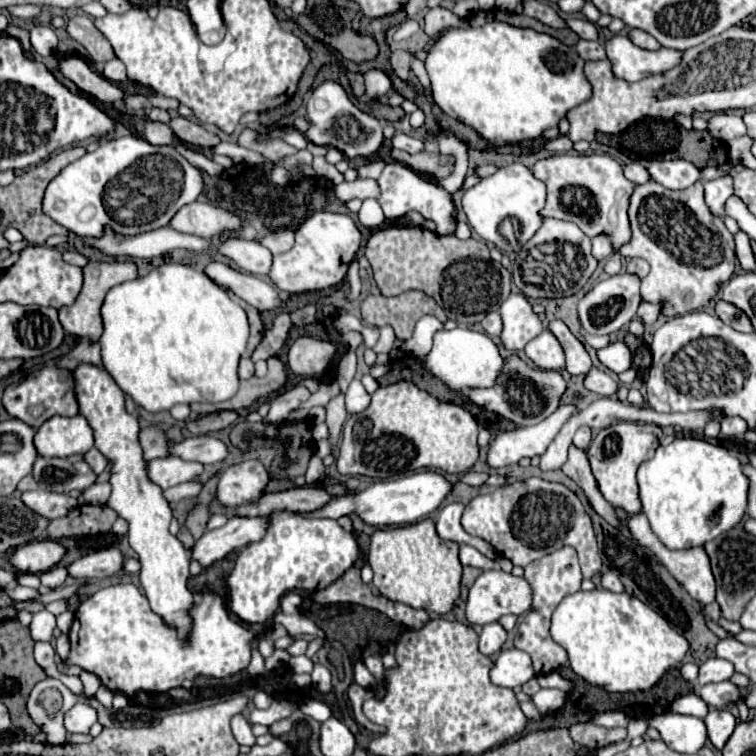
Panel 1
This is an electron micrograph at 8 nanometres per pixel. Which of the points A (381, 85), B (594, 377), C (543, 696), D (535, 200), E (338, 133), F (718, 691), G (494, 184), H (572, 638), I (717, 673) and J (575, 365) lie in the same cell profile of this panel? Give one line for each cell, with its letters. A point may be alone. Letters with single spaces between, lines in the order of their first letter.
A
B
C
D G
E
F
H
I
J

